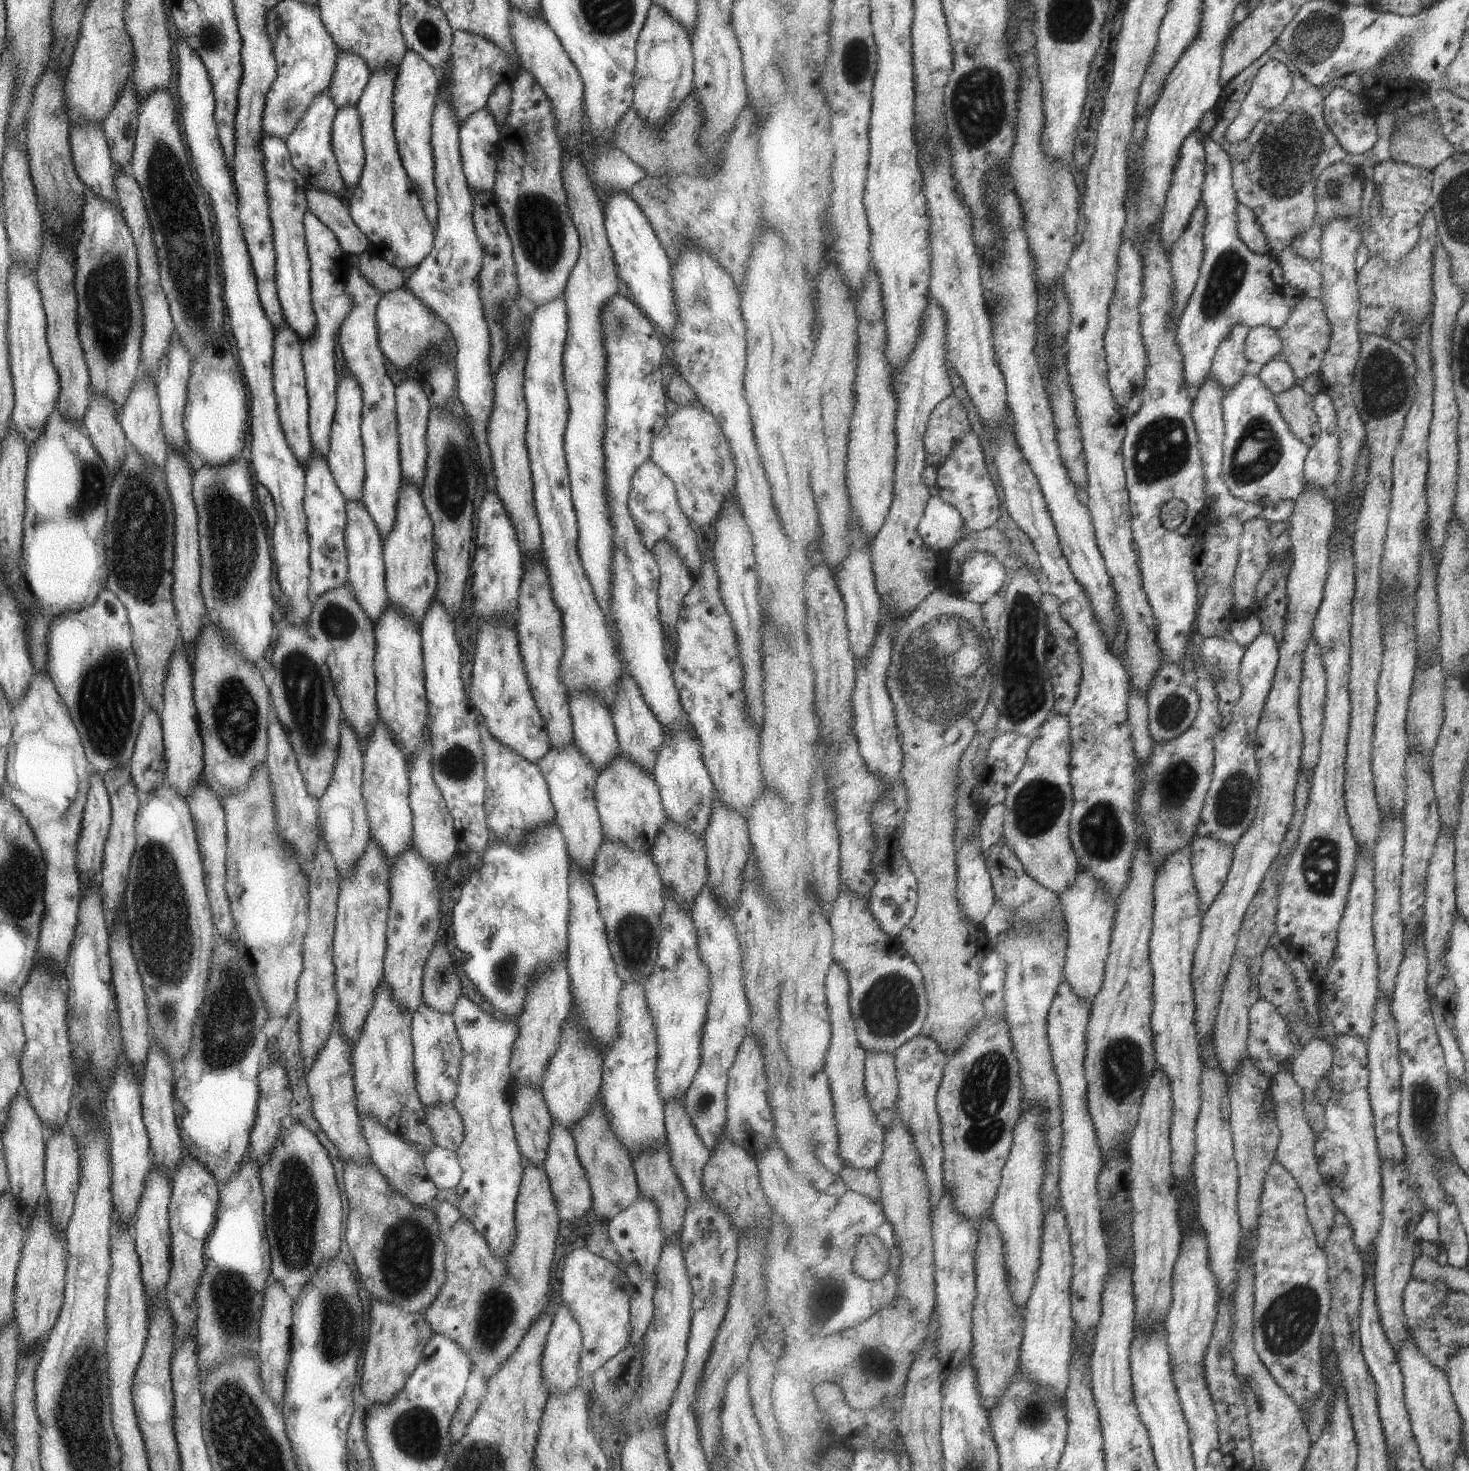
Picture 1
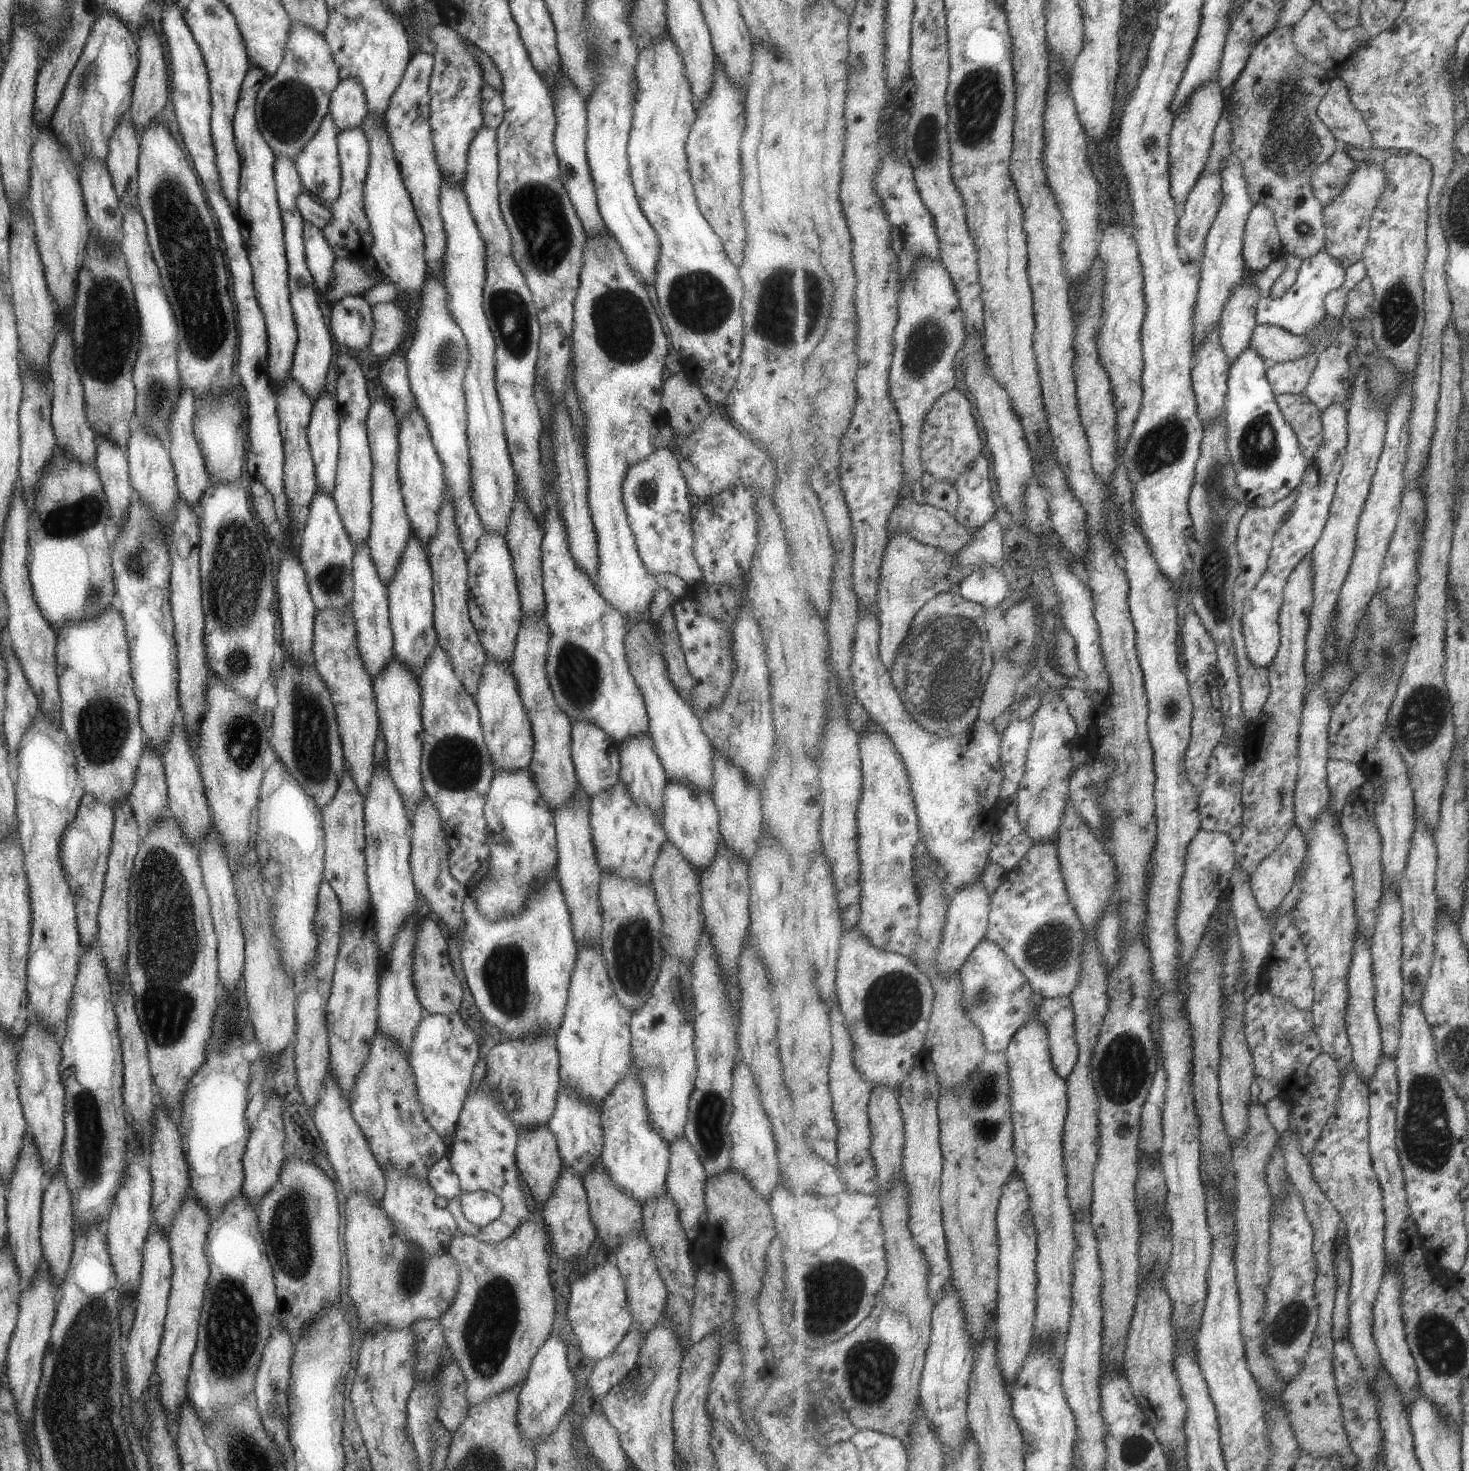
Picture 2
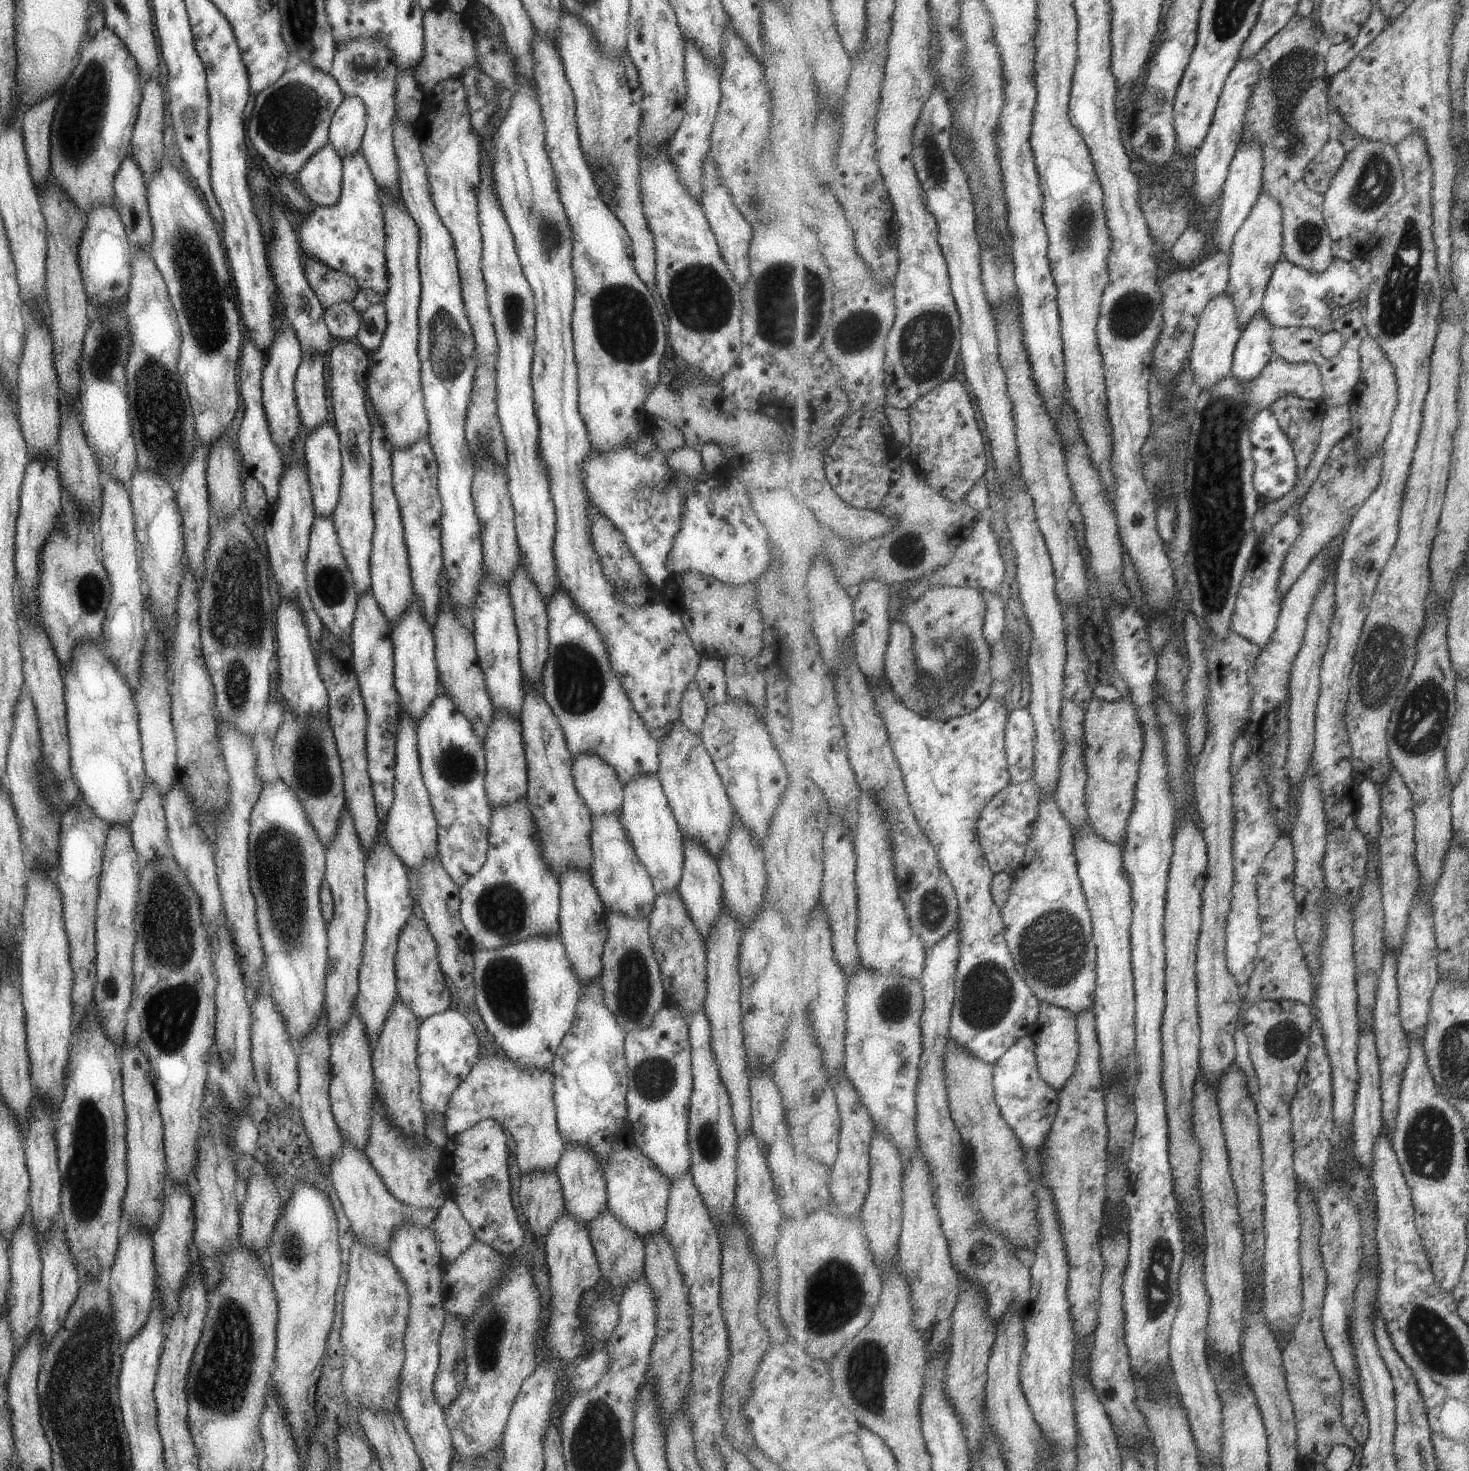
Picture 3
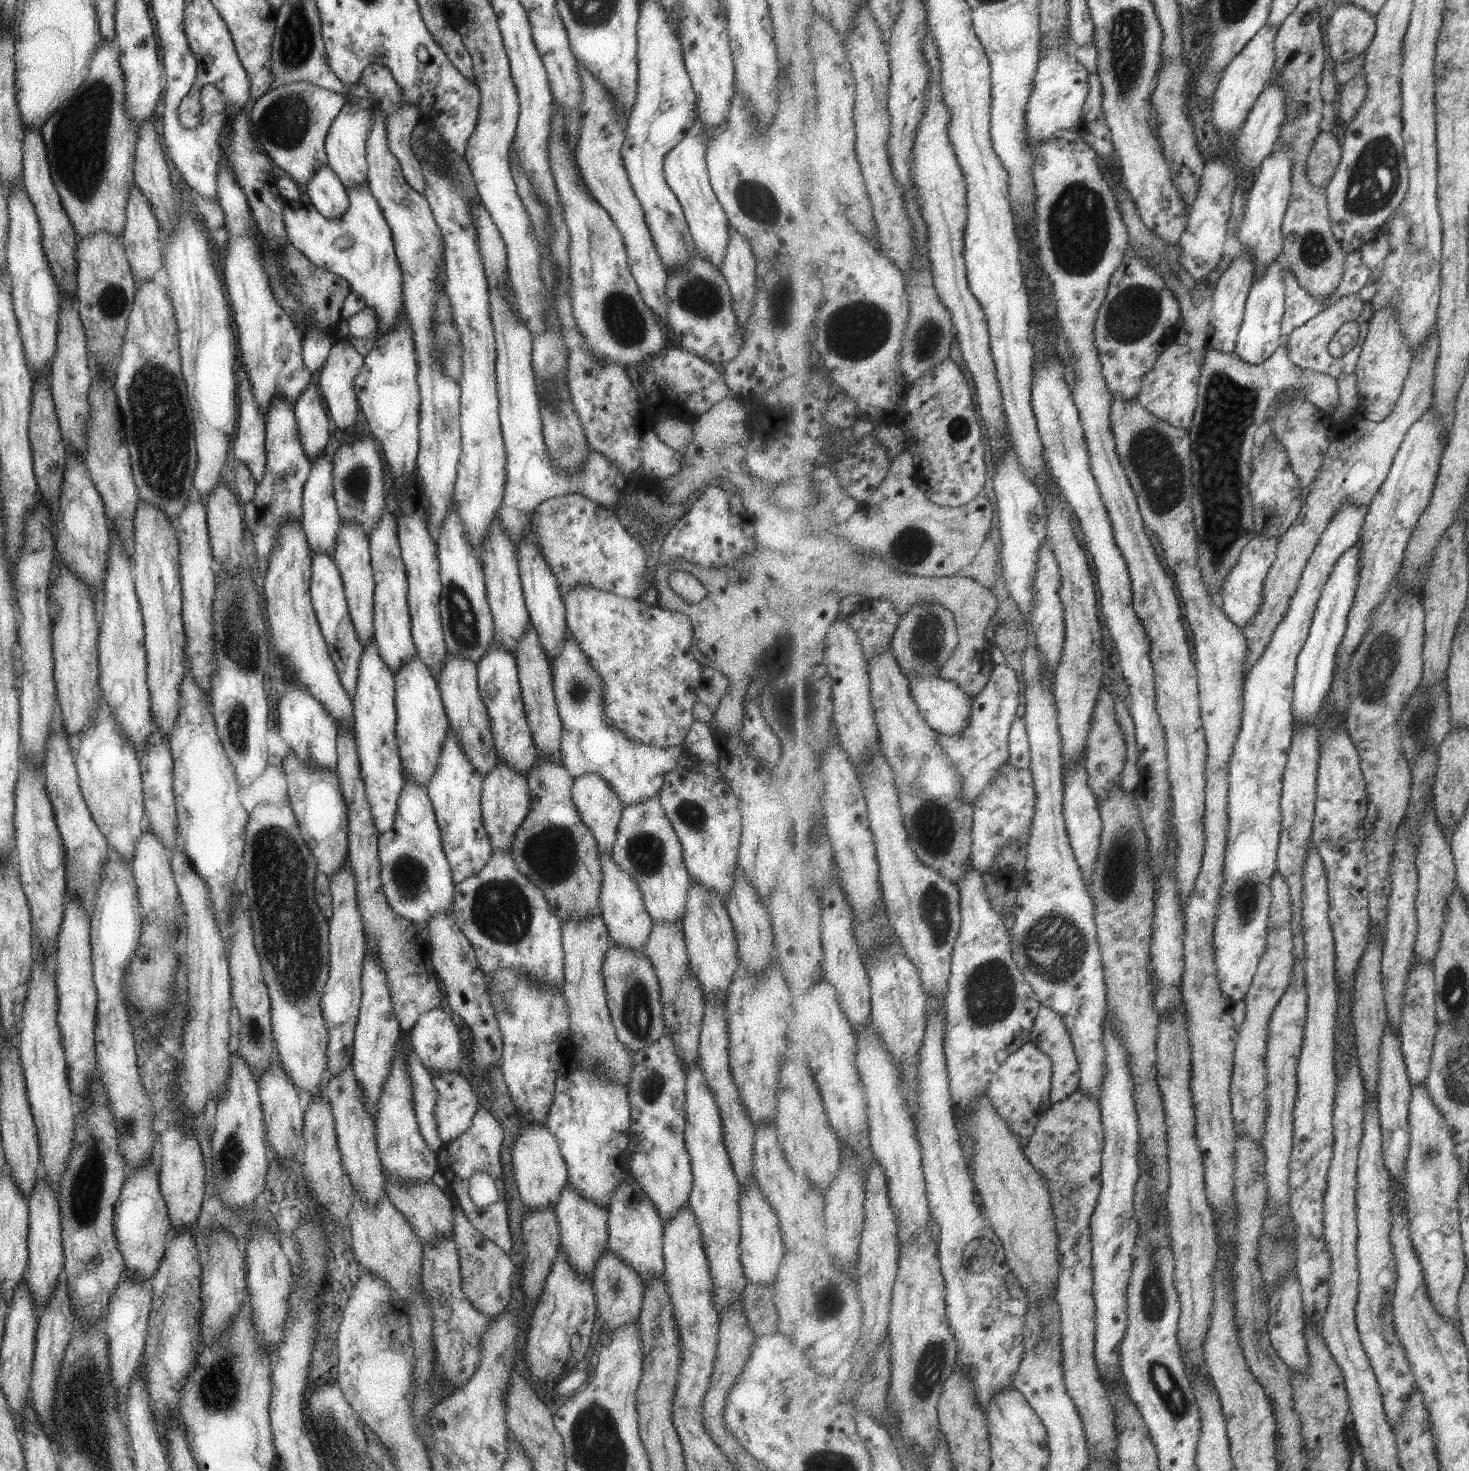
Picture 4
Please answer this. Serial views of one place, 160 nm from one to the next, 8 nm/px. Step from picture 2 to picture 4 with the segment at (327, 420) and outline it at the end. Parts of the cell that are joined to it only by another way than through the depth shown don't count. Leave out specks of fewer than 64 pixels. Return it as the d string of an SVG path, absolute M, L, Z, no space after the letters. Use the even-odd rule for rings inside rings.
M324 454L311 461L309 474L302 488L302 515L300 525L311 554L324 553L330 557L333 554L336 541L336 532L340 525L340 518L336 509L332 489L332 461L324 458Z

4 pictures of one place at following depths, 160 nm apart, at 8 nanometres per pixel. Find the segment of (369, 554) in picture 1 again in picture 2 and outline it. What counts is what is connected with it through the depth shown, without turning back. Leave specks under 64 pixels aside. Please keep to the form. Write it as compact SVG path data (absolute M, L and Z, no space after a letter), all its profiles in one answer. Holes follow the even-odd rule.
M365 543L353 547L352 554L352 597L349 610L354 618L356 630L356 647L363 663L365 672L372 680L385 668L392 658L392 630L388 619L387 587L376 571L369 556L369 549Z

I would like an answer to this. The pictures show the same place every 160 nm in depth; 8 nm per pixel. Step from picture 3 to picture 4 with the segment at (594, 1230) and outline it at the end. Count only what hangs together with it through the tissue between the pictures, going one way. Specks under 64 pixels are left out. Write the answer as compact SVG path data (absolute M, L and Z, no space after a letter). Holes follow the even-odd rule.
M605 1248L602 1251L592 1272L591 1288L595 1297L596 1316L605 1332L604 1338L622 1325L638 1320L644 1285L640 1276L611 1250Z

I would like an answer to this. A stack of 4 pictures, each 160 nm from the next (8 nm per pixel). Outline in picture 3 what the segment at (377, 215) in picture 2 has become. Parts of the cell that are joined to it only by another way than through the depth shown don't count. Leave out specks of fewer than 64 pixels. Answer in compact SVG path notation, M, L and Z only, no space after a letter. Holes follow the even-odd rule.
M377 187L384 222L384 257L388 289L383 296L387 324L380 343L368 361L366 394L381 418L387 442L393 449L409 448L428 431L423 393L420 387L420 362L417 356L417 309L420 295L418 271L418 230L399 195L390 196Z

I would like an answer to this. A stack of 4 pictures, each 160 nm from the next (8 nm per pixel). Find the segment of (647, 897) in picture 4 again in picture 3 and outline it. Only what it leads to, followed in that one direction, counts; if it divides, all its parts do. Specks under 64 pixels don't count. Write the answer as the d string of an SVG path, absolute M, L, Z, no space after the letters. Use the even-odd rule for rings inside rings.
M655 773L636 775L622 788L622 803L617 816L635 856L649 873L656 894L675 891L682 873L682 834Z

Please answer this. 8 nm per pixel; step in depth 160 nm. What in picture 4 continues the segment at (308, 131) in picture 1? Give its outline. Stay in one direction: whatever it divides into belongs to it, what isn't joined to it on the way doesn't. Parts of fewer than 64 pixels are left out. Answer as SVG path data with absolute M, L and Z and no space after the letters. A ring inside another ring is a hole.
M325 164L305 183L310 204L323 218L333 220L343 216L349 206L346 188Z

